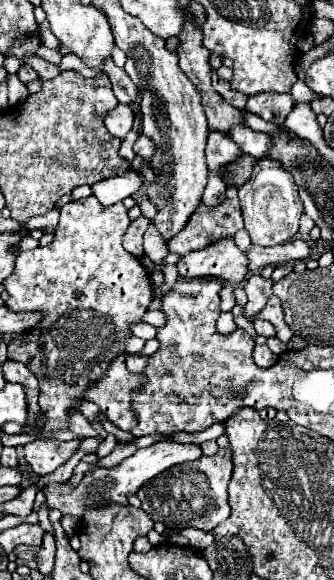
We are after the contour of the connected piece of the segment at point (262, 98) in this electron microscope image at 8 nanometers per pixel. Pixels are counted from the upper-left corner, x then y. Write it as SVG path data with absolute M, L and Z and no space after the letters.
M257 93L251 95L247 101L247 111L259 115L265 121L271 123L283 123L285 115L289 115L289 111L293 109L295 101L291 101L289 93Z

